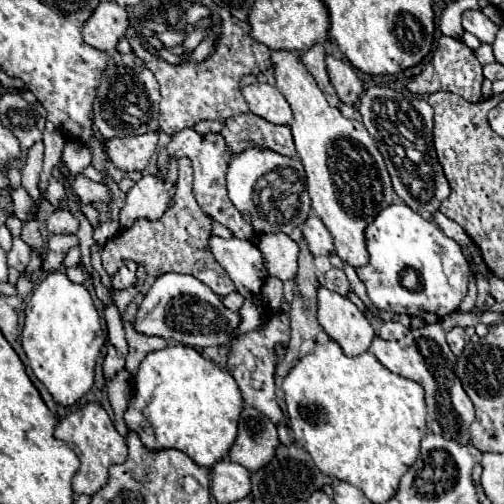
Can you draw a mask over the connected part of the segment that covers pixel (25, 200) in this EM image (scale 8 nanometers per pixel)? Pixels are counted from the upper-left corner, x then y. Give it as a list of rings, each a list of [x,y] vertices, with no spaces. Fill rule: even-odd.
[[[19,187],[15,193],[13,193],[13,203],[15,203],[15,215],[23,221],[29,207],[31,207],[31,197],[27,195],[27,191],[23,187]]]

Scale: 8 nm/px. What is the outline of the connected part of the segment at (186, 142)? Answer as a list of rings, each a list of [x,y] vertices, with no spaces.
[[[183,129],[181,133],[173,135],[169,145],[161,147],[159,153],[157,153],[157,169],[159,169],[161,177],[167,175],[171,157],[175,157],[175,159],[181,159],[181,157],[191,159],[191,165],[193,165],[193,195],[195,195],[199,207],[203,209],[203,213],[207,213],[213,221],[225,225],[235,237],[253,243],[259,233],[255,231],[255,227],[251,223],[247,223],[241,217],[241,213],[235,209],[235,205],[227,197],[225,169],[227,169],[227,163],[229,163],[229,157],[231,157],[231,149],[227,147],[223,135],[221,133],[205,133],[203,135],[203,133],[197,133],[195,129]]]

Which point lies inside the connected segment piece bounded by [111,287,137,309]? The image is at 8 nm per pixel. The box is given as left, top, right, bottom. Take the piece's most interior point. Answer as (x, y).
(122, 298)

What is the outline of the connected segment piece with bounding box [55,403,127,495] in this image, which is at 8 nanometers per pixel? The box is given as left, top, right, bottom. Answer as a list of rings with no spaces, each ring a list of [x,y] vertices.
[[[87,403],[83,409],[67,415],[55,429],[55,437],[63,441],[81,461],[79,471],[73,477],[73,493],[95,495],[109,481],[109,467],[123,463],[127,459],[127,443],[115,431],[109,415],[97,403]]]

